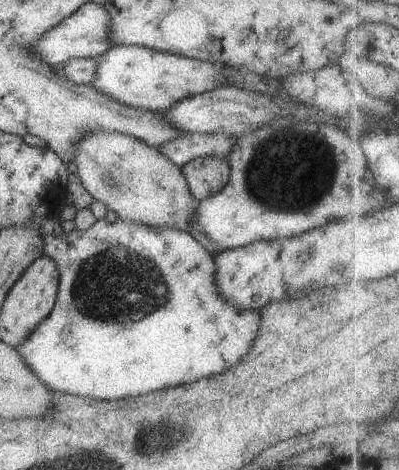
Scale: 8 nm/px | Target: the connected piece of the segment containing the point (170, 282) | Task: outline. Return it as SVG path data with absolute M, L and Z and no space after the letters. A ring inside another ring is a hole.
M45 218L39 225L45 243L42 255L51 257L59 269L59 291L47 319L43 319L17 351L37 379L55 392L119 400L174 388L233 367L257 339L259 313L263 313L263 308L251 311L227 305L217 289L213 255L186 231L171 227L153 229L121 219L108 223L105 218L96 220L86 230L71 232L65 232L57 218Z

